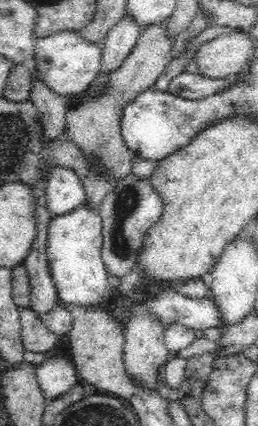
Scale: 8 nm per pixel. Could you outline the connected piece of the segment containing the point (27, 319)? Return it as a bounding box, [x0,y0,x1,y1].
[19,307,62,353]

